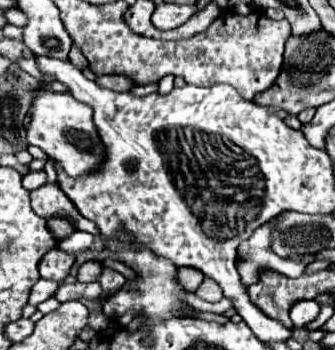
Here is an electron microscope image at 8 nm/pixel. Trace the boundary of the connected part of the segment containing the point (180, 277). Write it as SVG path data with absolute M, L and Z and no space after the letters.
M182 267L178 269L177 280L189 292L194 293L204 279L203 274L196 269Z

